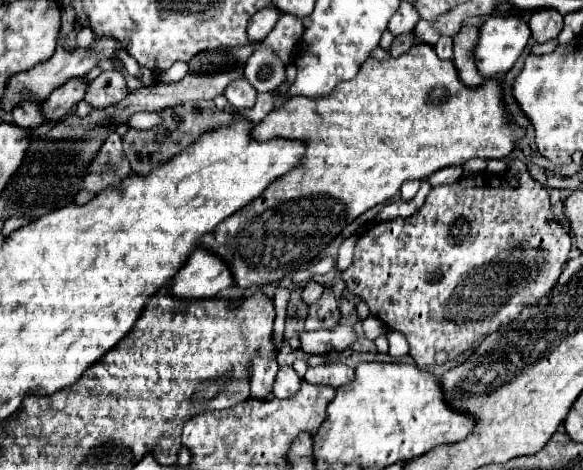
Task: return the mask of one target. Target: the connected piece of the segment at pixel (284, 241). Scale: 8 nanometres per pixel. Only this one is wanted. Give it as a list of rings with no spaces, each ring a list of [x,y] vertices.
[[[413,46],[399,58],[369,58],[355,78],[339,82],[331,94],[323,98],[293,96],[279,110],[273,110],[255,124],[251,130],[253,140],[299,140],[307,150],[295,170],[271,182],[259,198],[223,220],[211,234],[199,238],[197,244],[217,254],[229,266],[237,288],[277,284],[317,258],[357,216],[395,198],[405,180],[427,178],[445,166],[463,166],[469,158],[503,160],[521,136],[525,136],[525,130],[505,114],[501,84],[487,80],[479,88],[463,86],[453,62],[441,62],[431,46]]]

